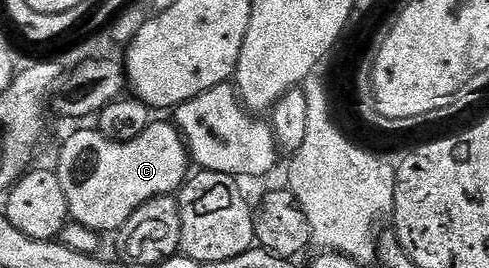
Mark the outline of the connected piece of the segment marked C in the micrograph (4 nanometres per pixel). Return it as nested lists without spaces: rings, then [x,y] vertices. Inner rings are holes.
[[[150,121],[142,134],[130,137],[130,142],[116,142],[113,138],[104,138],[100,129],[77,130],[61,146],[61,155],[57,158],[55,169],[59,176],[59,184],[63,184],[63,196],[67,196],[69,217],[74,222],[86,226],[89,230],[106,232],[120,231],[127,220],[139,207],[147,204],[147,200],[158,198],[164,194],[173,196],[180,191],[190,177],[191,155],[185,145],[180,130],[172,121]]]

